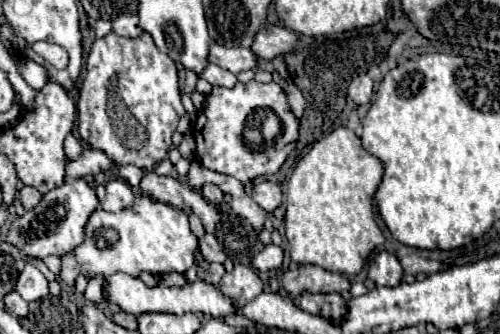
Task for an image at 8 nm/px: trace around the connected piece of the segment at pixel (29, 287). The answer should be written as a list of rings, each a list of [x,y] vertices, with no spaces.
[[[26,264],[26,268],[22,270],[22,274],[18,276],[16,292],[26,302],[46,298],[48,296],[48,280],[42,276],[42,272],[38,268],[34,268],[32,264]]]

